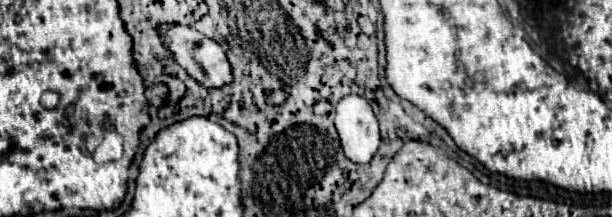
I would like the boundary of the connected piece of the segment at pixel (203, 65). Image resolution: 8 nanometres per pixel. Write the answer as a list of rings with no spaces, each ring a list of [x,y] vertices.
[[[168,25],[166,33],[164,33],[164,41],[168,43],[170,51],[174,53],[174,59],[178,61],[178,65],[184,67],[188,71],[188,75],[202,87],[218,89],[218,87],[224,87],[226,83],[230,83],[230,79],[234,79],[234,71],[230,67],[230,61],[226,59],[226,49],[220,43],[214,43],[214,39],[210,39],[190,27]]]

